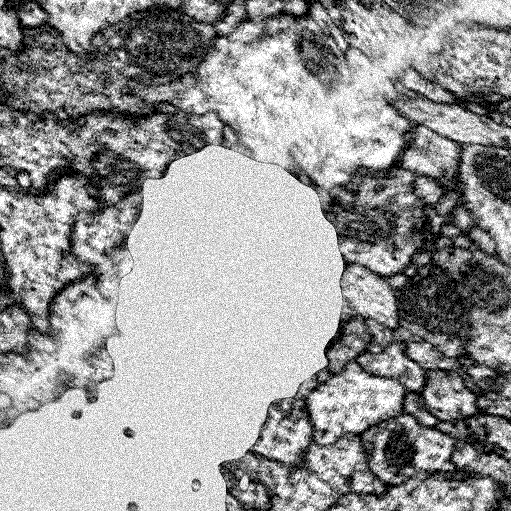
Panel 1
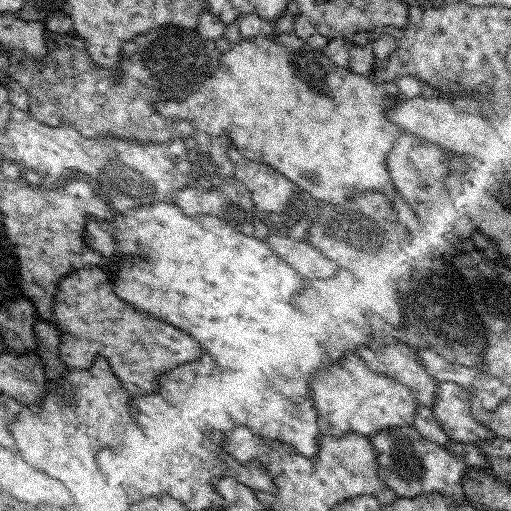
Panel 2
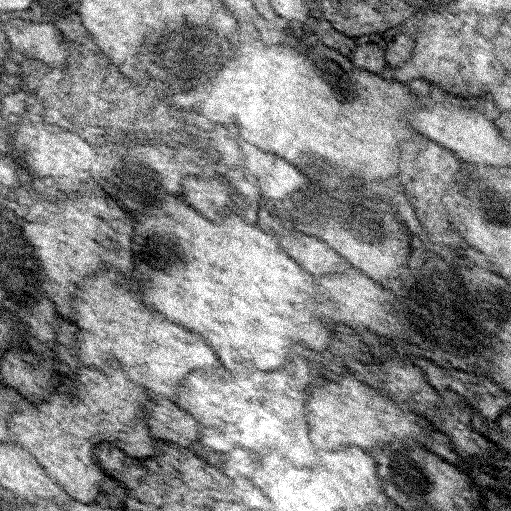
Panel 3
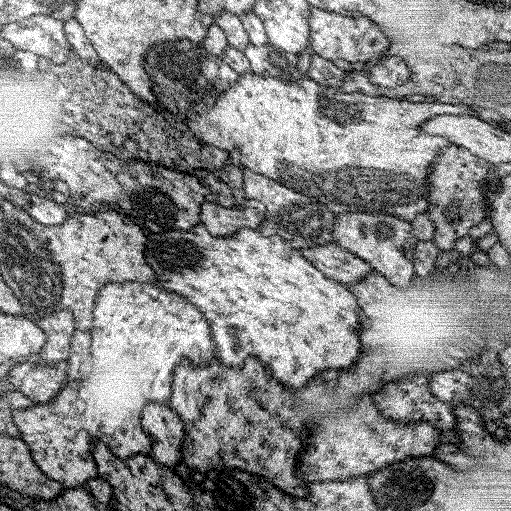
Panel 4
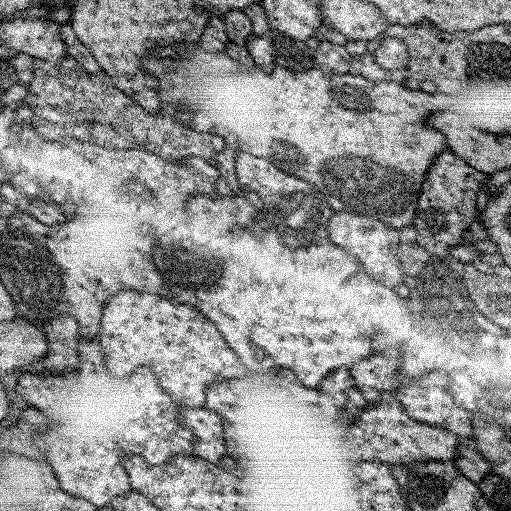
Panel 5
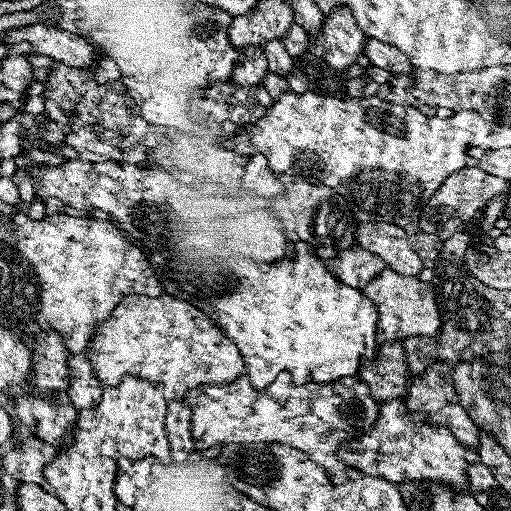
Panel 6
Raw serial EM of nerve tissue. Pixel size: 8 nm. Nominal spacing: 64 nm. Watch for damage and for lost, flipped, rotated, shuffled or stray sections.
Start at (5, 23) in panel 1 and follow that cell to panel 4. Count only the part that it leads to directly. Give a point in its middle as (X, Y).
(47, 38)

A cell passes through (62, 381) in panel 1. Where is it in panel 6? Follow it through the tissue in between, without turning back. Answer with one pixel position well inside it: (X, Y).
(87, 476)

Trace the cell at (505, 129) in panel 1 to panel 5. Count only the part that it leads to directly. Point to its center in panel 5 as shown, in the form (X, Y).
(488, 154)

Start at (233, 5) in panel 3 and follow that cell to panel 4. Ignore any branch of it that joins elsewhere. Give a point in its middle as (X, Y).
(236, 34)

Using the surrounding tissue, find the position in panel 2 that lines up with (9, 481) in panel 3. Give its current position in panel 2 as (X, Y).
(20, 491)

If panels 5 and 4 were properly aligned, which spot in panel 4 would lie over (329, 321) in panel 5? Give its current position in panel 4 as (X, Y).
(329, 320)

